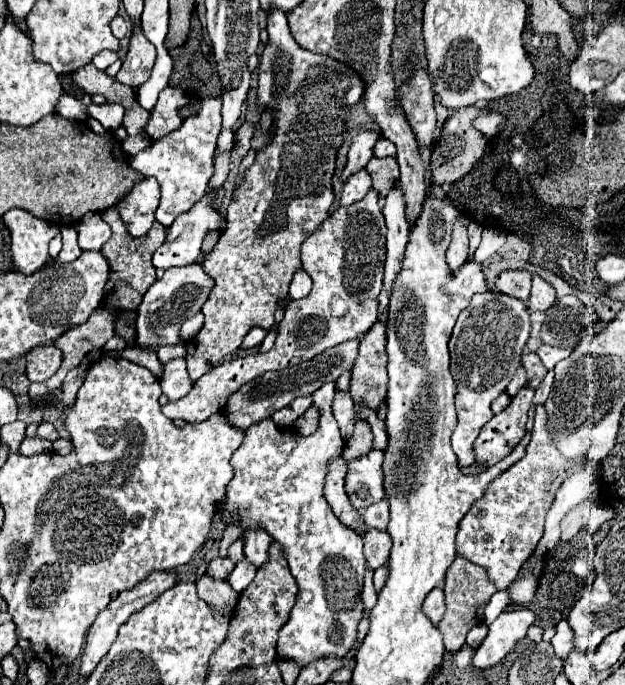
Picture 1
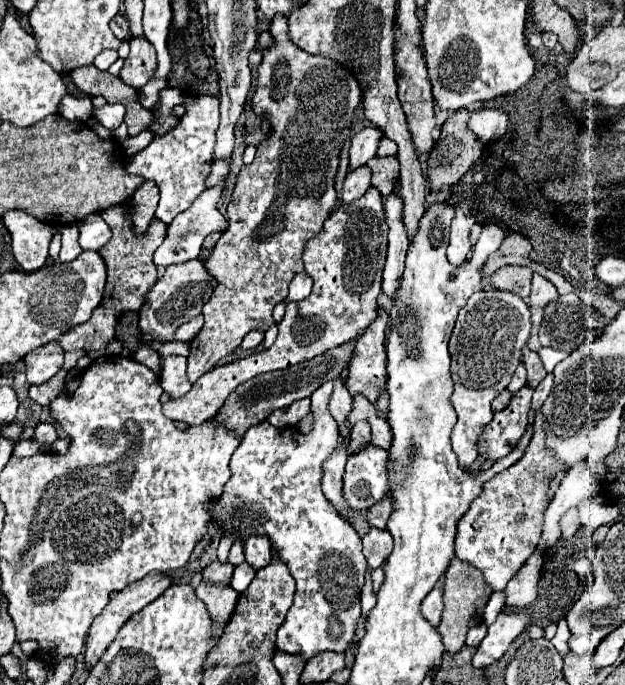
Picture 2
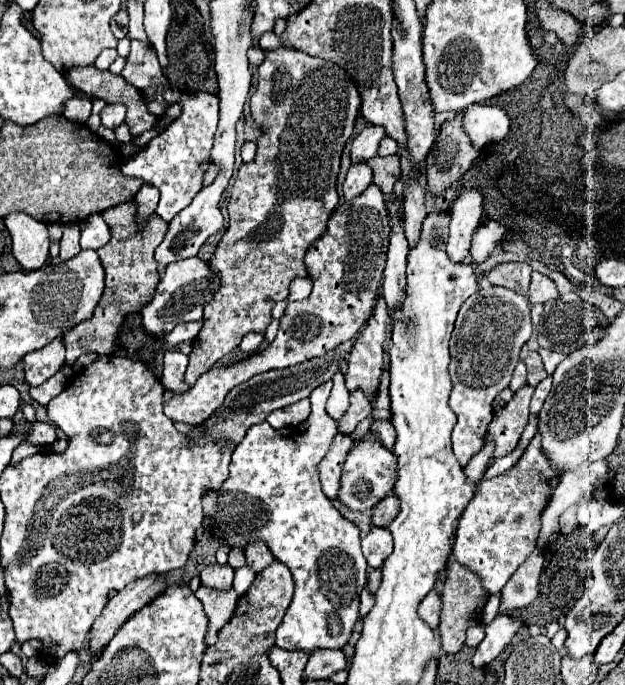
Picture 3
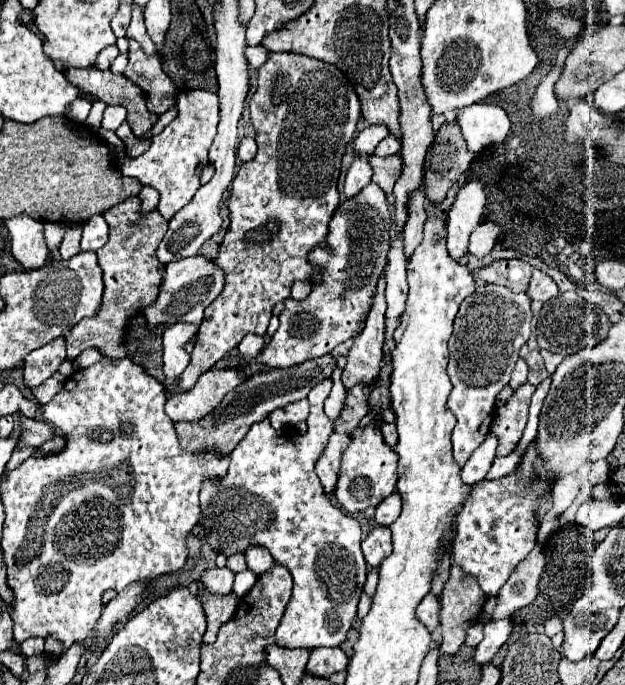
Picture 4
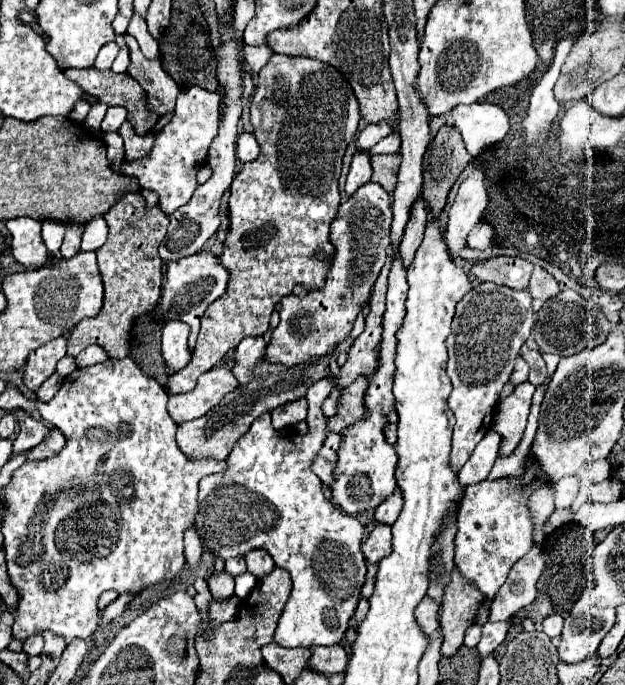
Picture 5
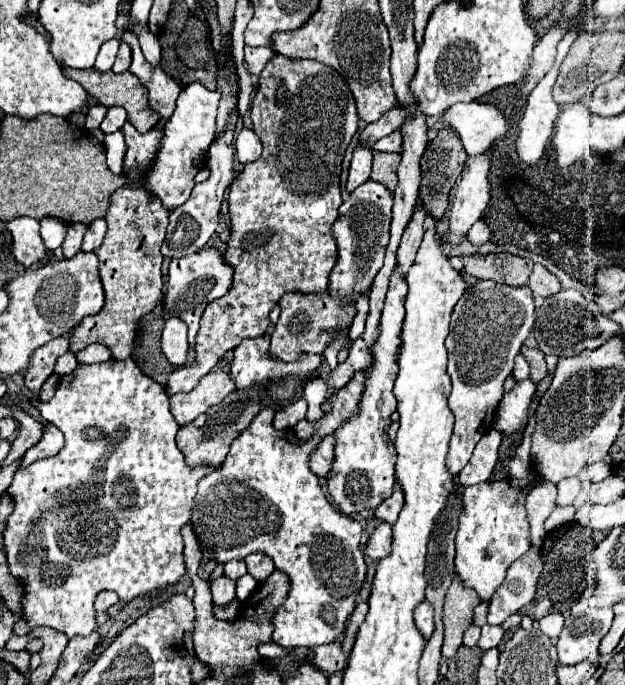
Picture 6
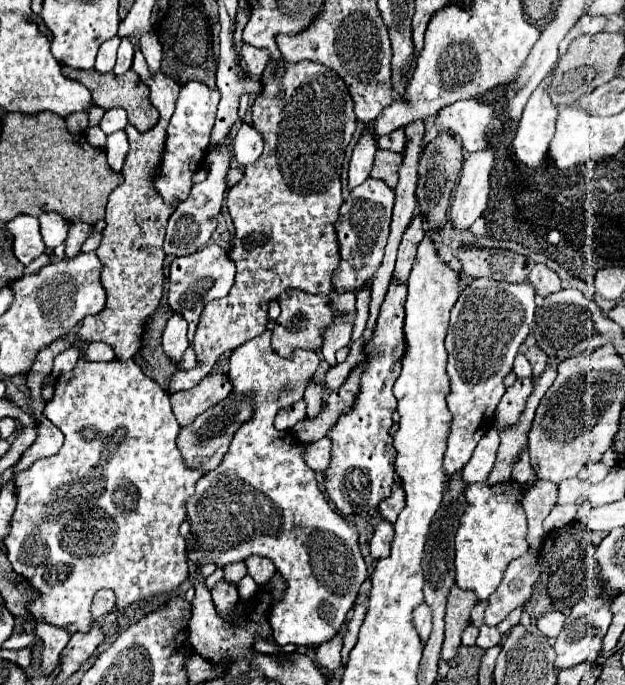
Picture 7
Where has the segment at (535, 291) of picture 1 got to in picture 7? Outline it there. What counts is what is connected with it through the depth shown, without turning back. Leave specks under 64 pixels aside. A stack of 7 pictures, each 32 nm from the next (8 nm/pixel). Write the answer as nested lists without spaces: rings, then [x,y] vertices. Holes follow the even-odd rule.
[[[534,264],[532,272],[528,276],[528,282],[536,288],[536,294],[540,294],[540,296],[554,294],[554,292],[558,292],[562,288],[560,286],[560,278],[556,276],[556,272],[552,272],[544,264]]]

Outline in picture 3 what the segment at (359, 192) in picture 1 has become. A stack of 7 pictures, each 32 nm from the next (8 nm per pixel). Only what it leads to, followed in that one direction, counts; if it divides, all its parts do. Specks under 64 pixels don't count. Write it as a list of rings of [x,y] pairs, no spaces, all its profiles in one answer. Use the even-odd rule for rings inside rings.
[[[368,164],[350,166],[348,176],[344,180],[344,200],[350,202],[358,194],[362,194],[370,186],[370,182],[372,182],[372,170]]]

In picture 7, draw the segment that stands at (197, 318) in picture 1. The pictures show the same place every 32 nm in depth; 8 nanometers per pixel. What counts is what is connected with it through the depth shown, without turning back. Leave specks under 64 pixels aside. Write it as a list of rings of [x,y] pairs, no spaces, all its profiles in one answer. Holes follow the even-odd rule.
[[[174,314],[166,322],[166,328],[164,328],[164,334],[162,334],[162,350],[172,362],[180,362],[188,344],[190,344],[188,338],[186,338],[186,330],[188,330],[188,324],[178,314]]]

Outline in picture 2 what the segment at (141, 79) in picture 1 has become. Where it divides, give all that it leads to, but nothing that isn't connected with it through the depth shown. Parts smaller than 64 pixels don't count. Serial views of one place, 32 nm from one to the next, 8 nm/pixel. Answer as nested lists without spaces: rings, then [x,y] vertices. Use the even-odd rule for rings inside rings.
[[[132,38],[130,40],[130,54],[124,60],[124,66],[118,74],[118,78],[132,86],[132,88],[142,88],[156,70],[156,50],[146,38]]]

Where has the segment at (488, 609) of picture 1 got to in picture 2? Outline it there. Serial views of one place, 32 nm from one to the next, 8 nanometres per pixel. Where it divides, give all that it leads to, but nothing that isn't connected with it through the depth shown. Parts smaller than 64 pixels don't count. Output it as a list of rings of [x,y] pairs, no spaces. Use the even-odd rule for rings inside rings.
[[[494,592],[484,608],[483,622],[492,624],[500,612],[504,610],[504,606],[506,606],[506,594],[504,592]]]

